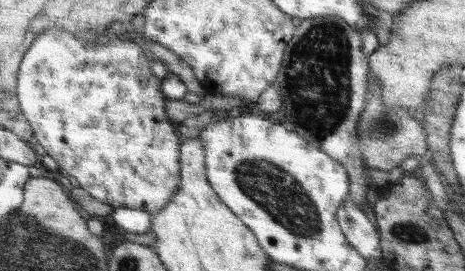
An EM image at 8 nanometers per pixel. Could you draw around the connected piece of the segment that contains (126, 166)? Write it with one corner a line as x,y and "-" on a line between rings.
49,29
40,35
40,41
32,43
32,51
28,51
28,57
24,57
18,73
18,98
19,105
28,121
31,121
35,129
37,143
44,147
44,151
52,159
55,159
59,171
63,175
76,177
80,187
92,197
99,199
110,208
132,208
148,211
151,215
158,213
168,205
168,200
178,192
182,166
180,159
182,154
179,145
182,139
174,133
172,121
168,119
165,112
165,99
162,90
162,79
154,76
148,67
150,60
143,54
138,44
131,40
129,36
117,38
112,33
101,36
97,41
92,41
88,37
76,37
71,31
65,29

